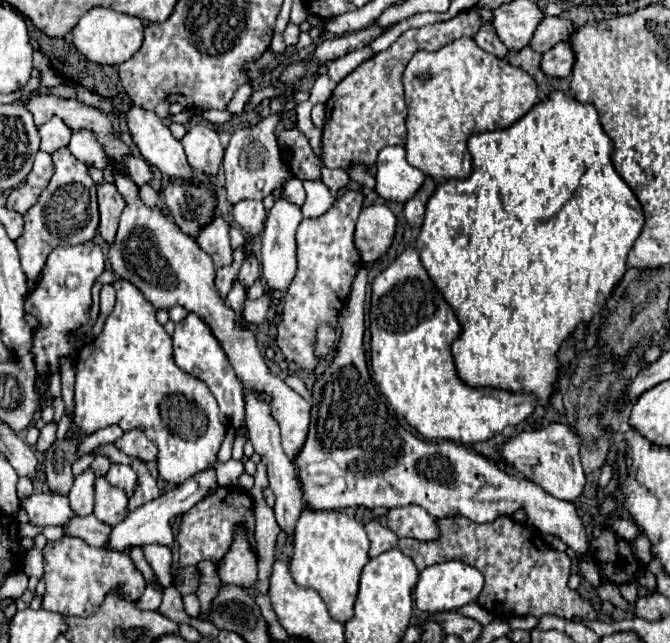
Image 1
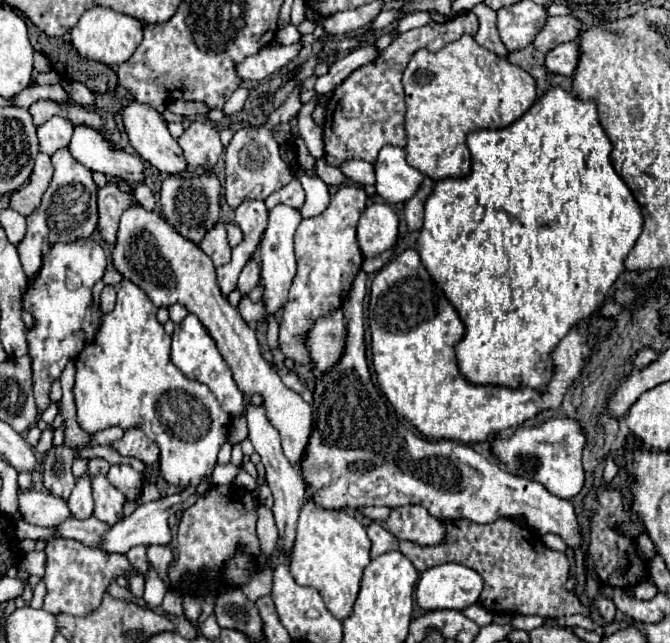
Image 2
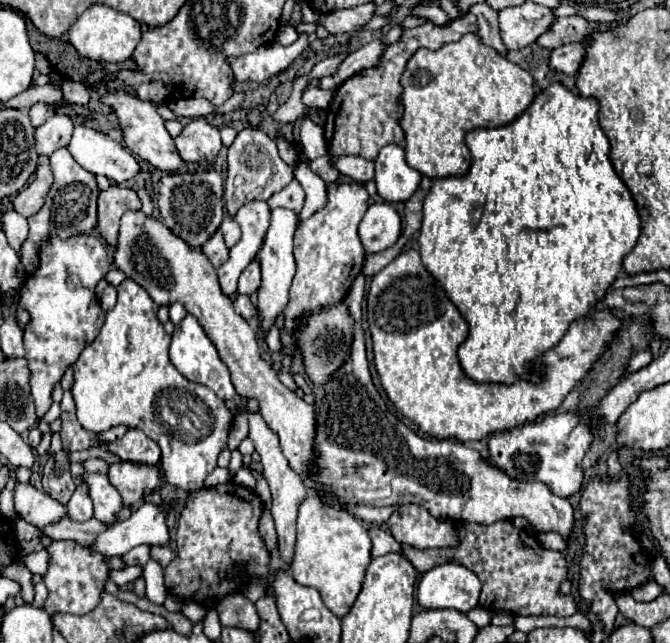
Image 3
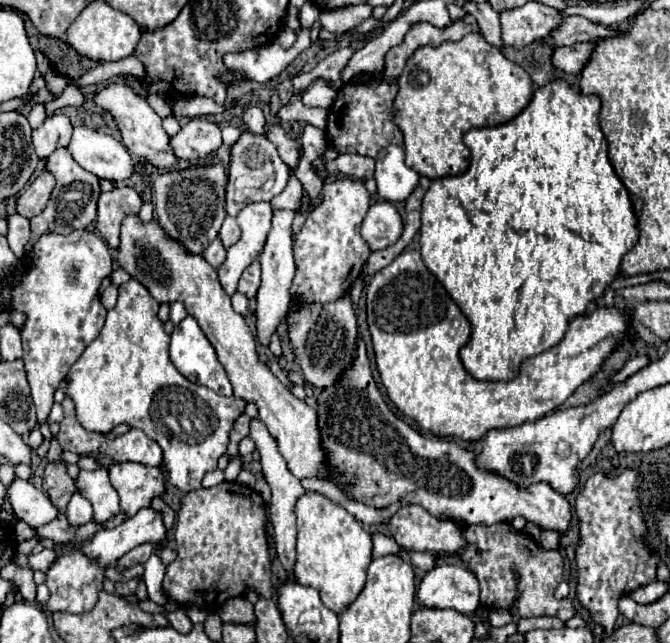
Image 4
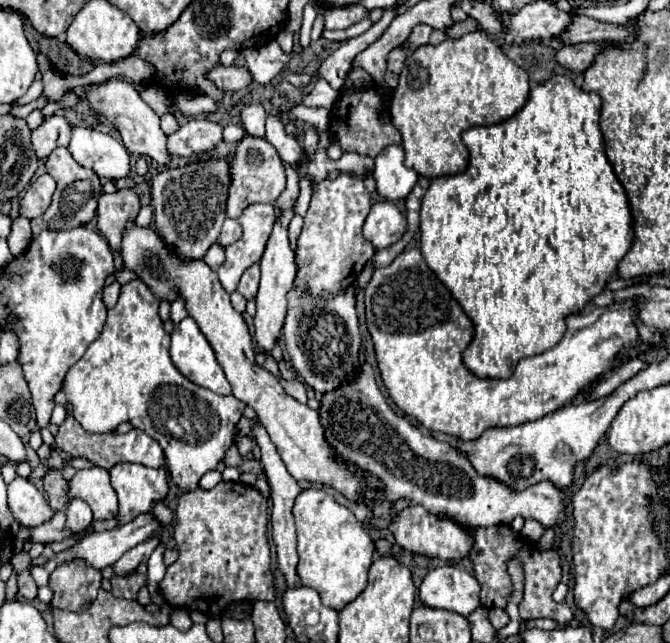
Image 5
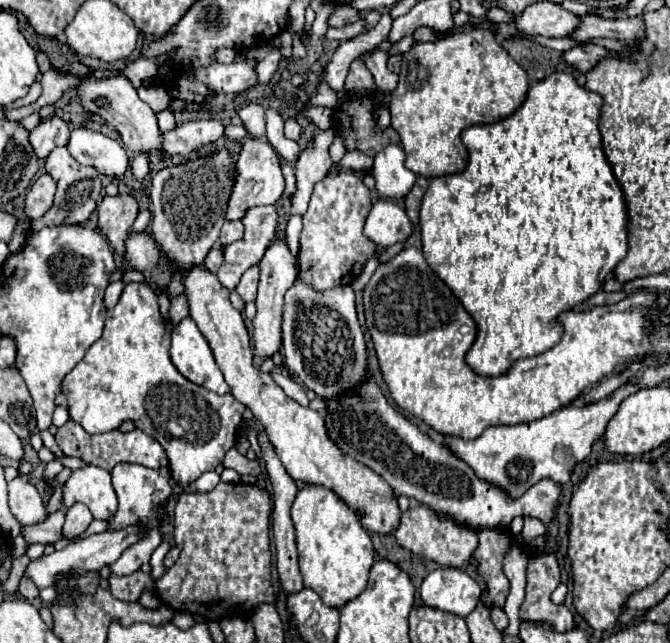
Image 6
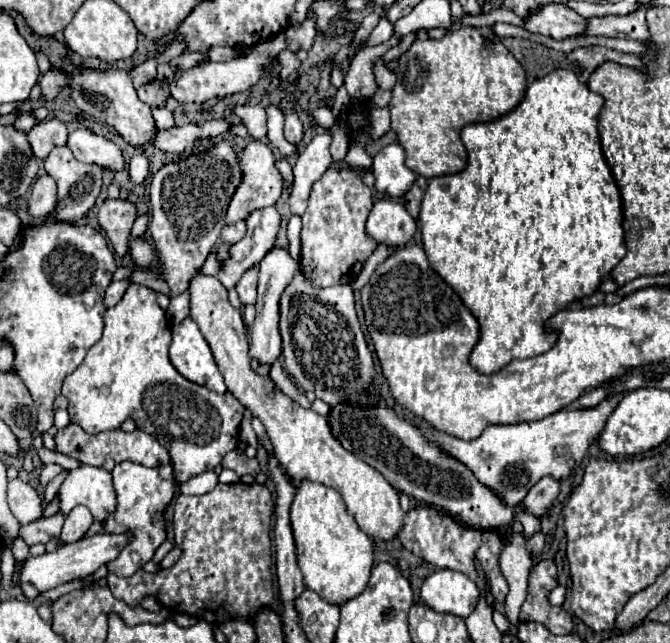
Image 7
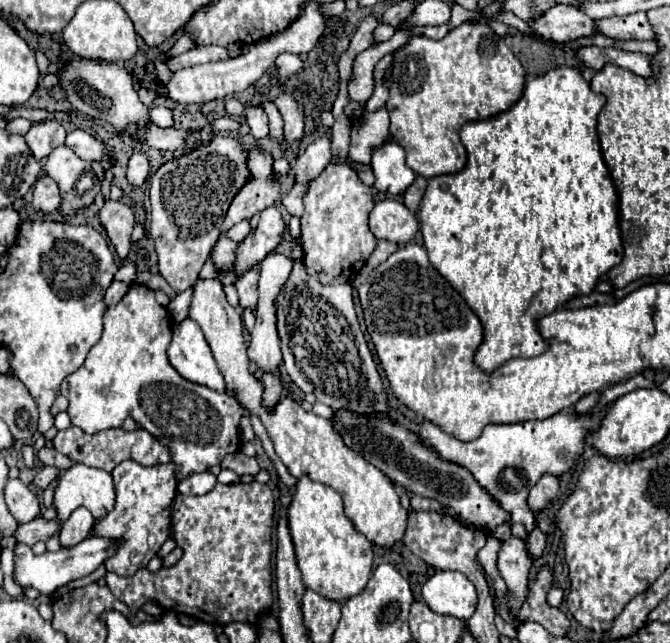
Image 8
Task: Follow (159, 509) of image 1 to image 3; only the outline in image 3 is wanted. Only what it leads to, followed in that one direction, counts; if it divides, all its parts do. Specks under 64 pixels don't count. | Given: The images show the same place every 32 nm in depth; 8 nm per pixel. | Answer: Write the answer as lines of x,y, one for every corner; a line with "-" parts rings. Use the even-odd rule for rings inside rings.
146,502
144,506
140,506
128,520
108,526
102,534
96,536
94,544
88,546
88,550
102,554
106,560
116,558
116,556
124,556
126,552
130,552
134,546
140,544
150,544
150,546
162,546
168,542
168,528
166,528
166,508
170,508
168,504
164,504
164,508
160,506
152,506
150,502

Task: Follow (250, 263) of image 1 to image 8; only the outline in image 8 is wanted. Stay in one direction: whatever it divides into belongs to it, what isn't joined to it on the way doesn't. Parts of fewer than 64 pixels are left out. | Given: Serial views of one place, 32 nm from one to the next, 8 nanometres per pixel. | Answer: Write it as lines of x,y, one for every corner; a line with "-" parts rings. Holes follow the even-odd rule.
252,268
252,270
248,270
246,274
242,274
236,280
236,288
238,288
240,308
242,310
250,308
252,312
256,312
256,304
258,304
258,276
260,276
260,272
256,268

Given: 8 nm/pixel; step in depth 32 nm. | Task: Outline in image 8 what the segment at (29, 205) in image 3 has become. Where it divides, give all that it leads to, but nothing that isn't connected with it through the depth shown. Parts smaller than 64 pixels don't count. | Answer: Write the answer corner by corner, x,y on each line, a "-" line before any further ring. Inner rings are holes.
50,176
38,178
38,182
34,186
32,204
34,204
34,210
38,210
38,212
54,212
60,208
62,196
58,190
58,184

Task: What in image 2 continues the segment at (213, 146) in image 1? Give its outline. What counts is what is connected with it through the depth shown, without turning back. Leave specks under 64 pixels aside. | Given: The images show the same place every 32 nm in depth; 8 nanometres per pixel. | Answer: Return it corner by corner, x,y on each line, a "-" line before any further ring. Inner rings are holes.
202,120
192,122
184,134
178,138
178,146
188,164
192,166
206,166
208,170
216,164
218,156
222,154
222,142
218,130

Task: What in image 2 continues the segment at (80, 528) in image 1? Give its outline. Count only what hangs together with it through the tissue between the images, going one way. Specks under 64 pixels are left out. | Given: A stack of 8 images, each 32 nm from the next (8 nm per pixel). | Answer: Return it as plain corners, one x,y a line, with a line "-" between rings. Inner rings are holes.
90,516
88,520
66,518
62,524
54,526
52,530
56,538
72,538
72,540
82,542
84,546
96,546
102,534
108,530
108,524
96,520
94,516

